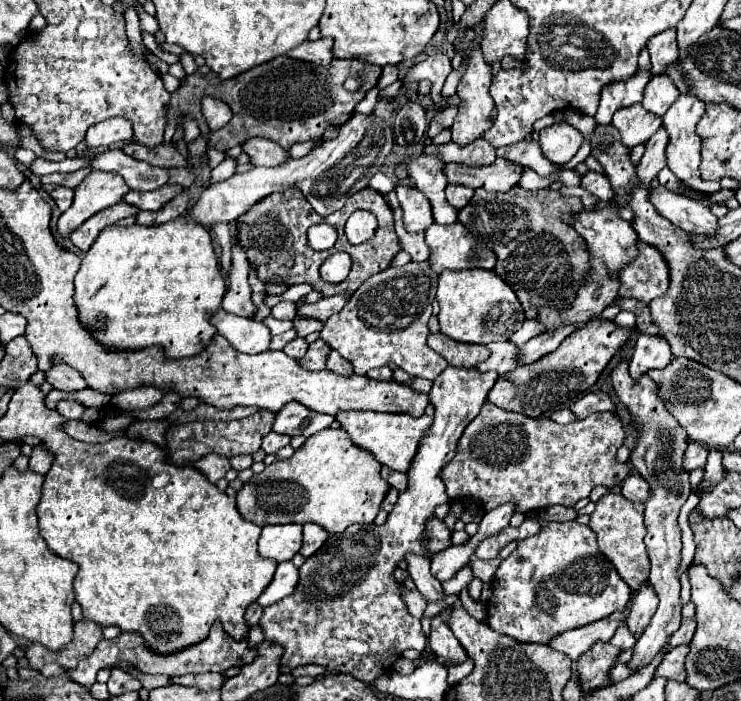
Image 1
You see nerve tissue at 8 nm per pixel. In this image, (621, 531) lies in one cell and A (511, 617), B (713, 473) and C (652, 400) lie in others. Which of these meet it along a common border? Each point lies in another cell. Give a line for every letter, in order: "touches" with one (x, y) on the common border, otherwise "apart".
A: touches (608, 558)
B: apart
C: touches (644, 542)

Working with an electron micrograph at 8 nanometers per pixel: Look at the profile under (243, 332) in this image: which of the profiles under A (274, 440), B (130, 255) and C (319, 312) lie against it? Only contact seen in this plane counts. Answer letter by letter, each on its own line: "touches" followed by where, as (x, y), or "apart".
A: apart
B: touches (212, 323)
C: apart

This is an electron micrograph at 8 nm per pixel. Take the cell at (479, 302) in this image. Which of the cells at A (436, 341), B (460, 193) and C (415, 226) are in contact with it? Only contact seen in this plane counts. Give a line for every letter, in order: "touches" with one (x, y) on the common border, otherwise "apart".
A: touches (460, 341)
B: apart
C: apart

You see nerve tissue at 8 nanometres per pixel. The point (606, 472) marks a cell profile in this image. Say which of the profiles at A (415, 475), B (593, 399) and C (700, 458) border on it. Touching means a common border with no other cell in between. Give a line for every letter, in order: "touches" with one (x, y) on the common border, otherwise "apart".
A: touches (455, 452)
B: touches (596, 411)
C: apart

